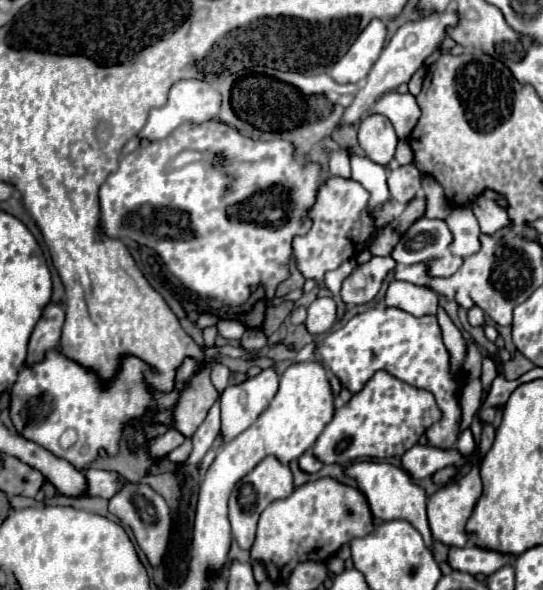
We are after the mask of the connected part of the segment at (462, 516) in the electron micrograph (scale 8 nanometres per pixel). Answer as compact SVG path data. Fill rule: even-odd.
M471 466L471 470L465 476L439 488L433 496L429 496L427 516L429 516L429 526L431 526L435 540L449 544L449 546L467 546L473 540L473 536L465 530L465 522L471 516L473 506L481 496L481 490L483 490L483 484L479 478L479 466Z

